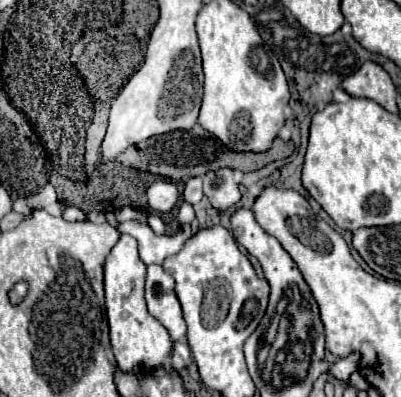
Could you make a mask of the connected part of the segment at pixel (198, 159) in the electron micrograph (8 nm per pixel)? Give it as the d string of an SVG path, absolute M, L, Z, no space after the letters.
M195 124L189 130L173 130L173 132L159 134L159 136L153 136L149 140L143 140L139 144L133 144L125 152L121 152L117 156L117 160L123 166L147 170L151 174L159 174L159 176L165 176L169 180L183 180L183 178L191 178L191 176L201 176L209 170L219 170L223 166L239 168L243 172L251 172L251 170L257 170L257 168L261 168L261 166L265 166L273 160L289 156L291 150L293 150L291 142L287 144L287 142L275 138L273 146L265 152L233 152L225 144L221 144L213 134L209 134L205 128Z

